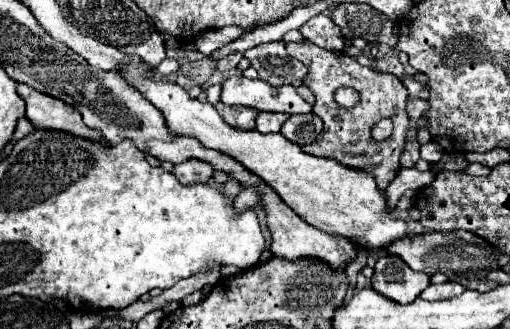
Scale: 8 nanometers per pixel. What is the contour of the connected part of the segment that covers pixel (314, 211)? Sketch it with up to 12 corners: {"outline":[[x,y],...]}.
{"outline":[[135,64],[121,76],[173,134],[235,158],[311,226],[367,250],[407,236],[373,176]]}

